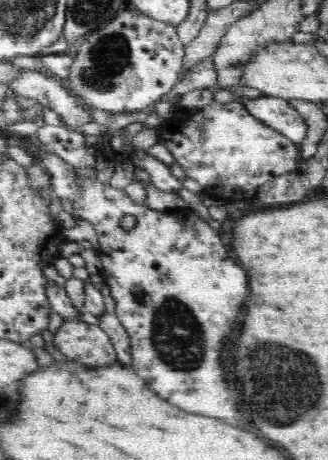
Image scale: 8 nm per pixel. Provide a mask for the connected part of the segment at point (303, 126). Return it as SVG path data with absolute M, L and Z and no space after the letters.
M263 95L261 98L250 99L245 106L257 119L288 137L293 143L300 145L309 135L305 117L289 104L289 100Z

